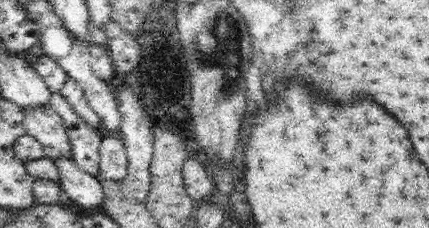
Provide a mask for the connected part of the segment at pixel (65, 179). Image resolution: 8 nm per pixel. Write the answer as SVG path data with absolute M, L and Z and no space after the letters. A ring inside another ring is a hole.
M60 160L56 162L60 172L60 185L71 202L95 210L104 203L105 193L102 182L95 175L83 172L73 160Z

